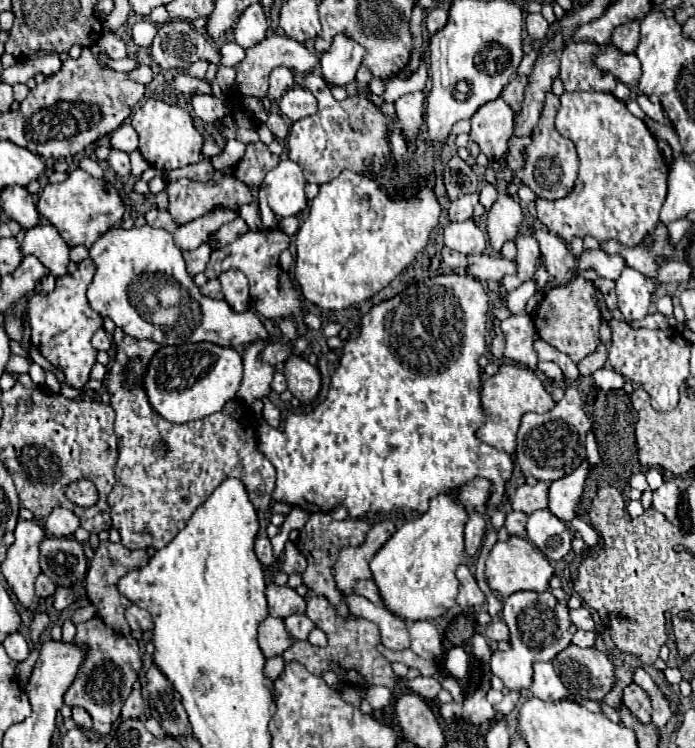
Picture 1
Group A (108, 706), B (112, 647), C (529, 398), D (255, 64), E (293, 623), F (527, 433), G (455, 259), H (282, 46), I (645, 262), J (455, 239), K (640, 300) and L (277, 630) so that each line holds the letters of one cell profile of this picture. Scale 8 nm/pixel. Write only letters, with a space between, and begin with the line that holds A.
A B
C
D H
E
F
G
I
J
K
L

